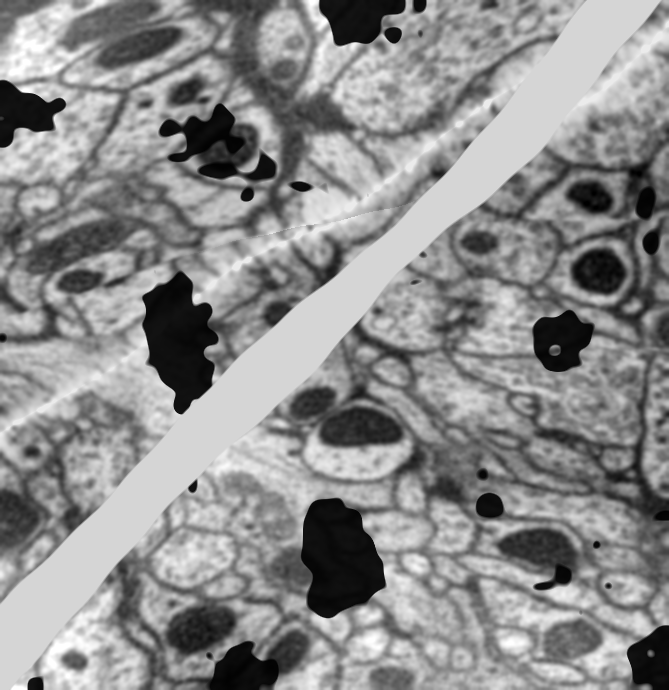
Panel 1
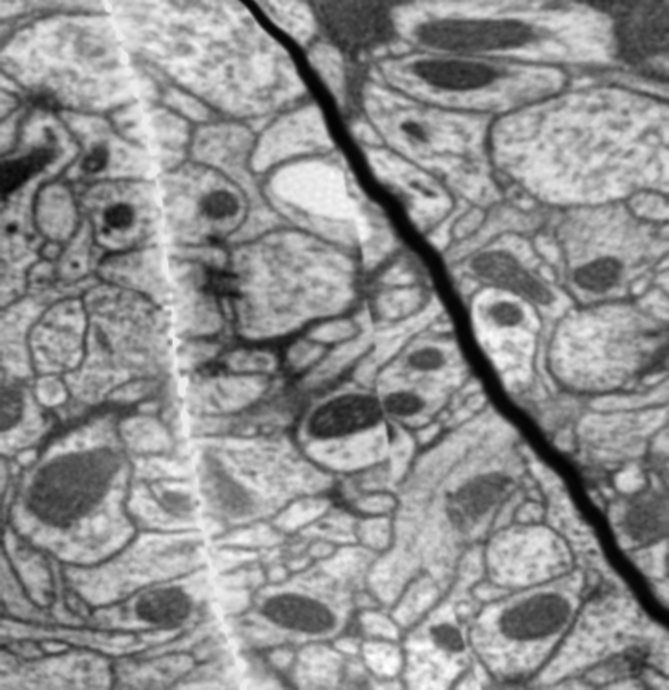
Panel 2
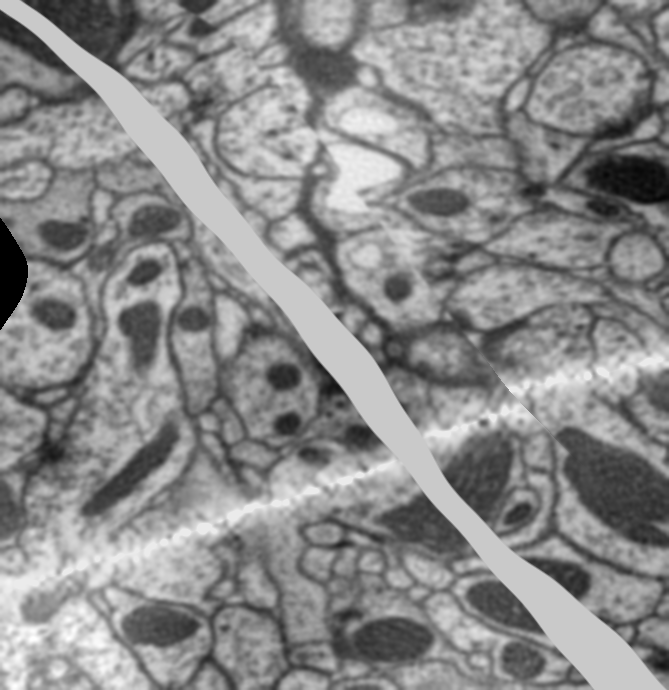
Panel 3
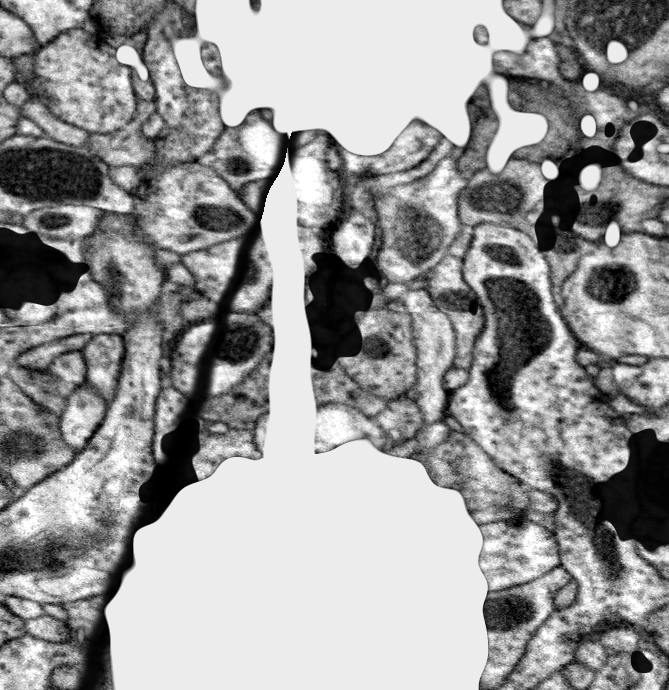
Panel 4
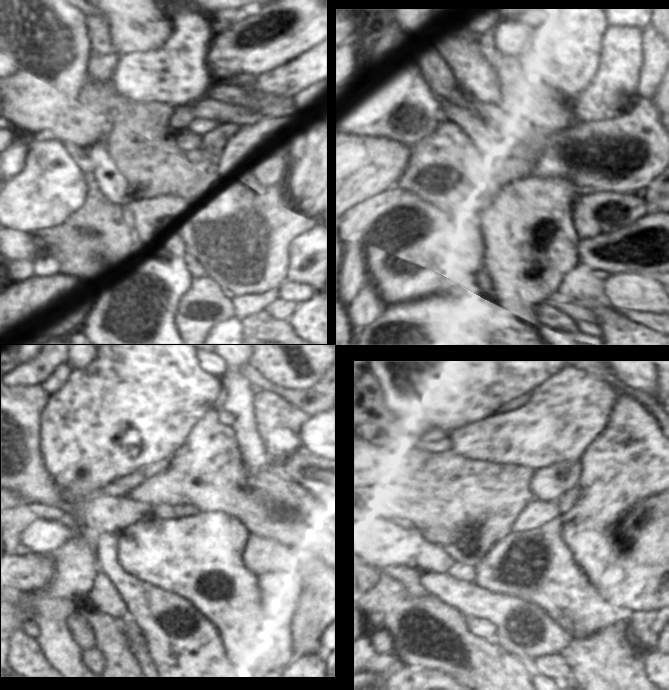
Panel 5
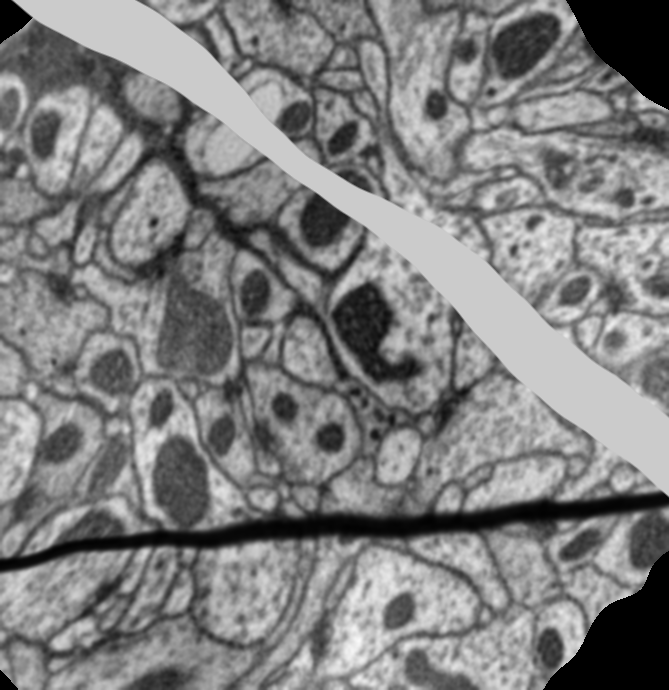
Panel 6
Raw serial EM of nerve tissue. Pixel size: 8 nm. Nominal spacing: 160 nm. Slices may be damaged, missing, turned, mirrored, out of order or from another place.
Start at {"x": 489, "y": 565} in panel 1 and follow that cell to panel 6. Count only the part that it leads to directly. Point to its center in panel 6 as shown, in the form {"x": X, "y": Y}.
{"x": 624, "y": 339}

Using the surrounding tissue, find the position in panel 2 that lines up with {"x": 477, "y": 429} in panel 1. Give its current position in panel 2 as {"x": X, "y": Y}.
{"x": 228, "y": 422}

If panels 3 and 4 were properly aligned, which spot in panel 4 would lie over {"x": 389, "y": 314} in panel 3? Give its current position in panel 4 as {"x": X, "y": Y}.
{"x": 256, "y": 310}

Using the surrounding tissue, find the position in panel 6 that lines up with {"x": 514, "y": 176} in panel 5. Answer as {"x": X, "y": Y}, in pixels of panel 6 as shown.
{"x": 386, "y": 107}

